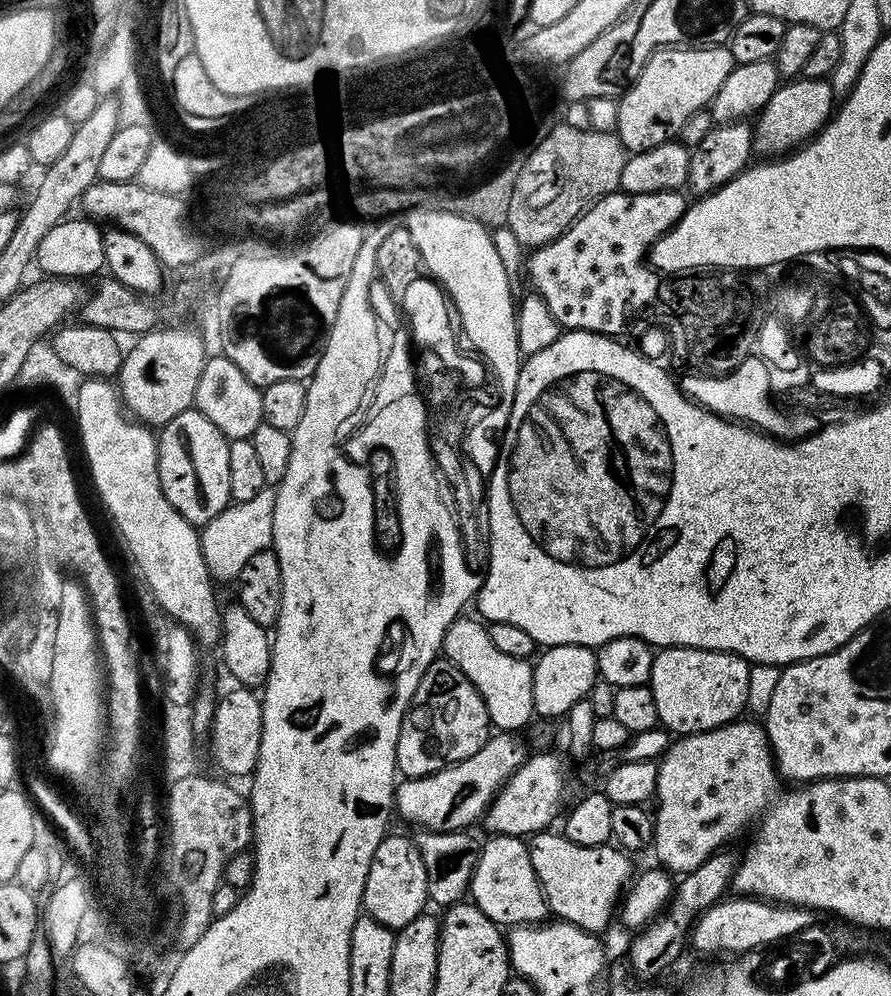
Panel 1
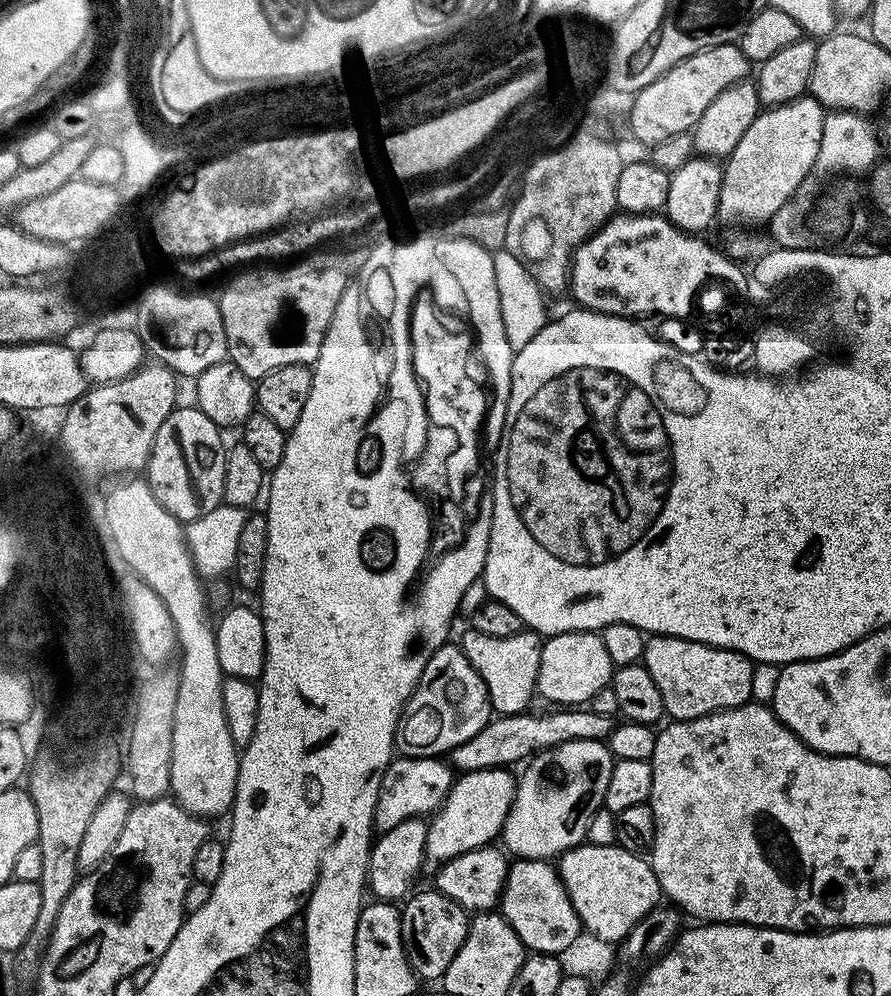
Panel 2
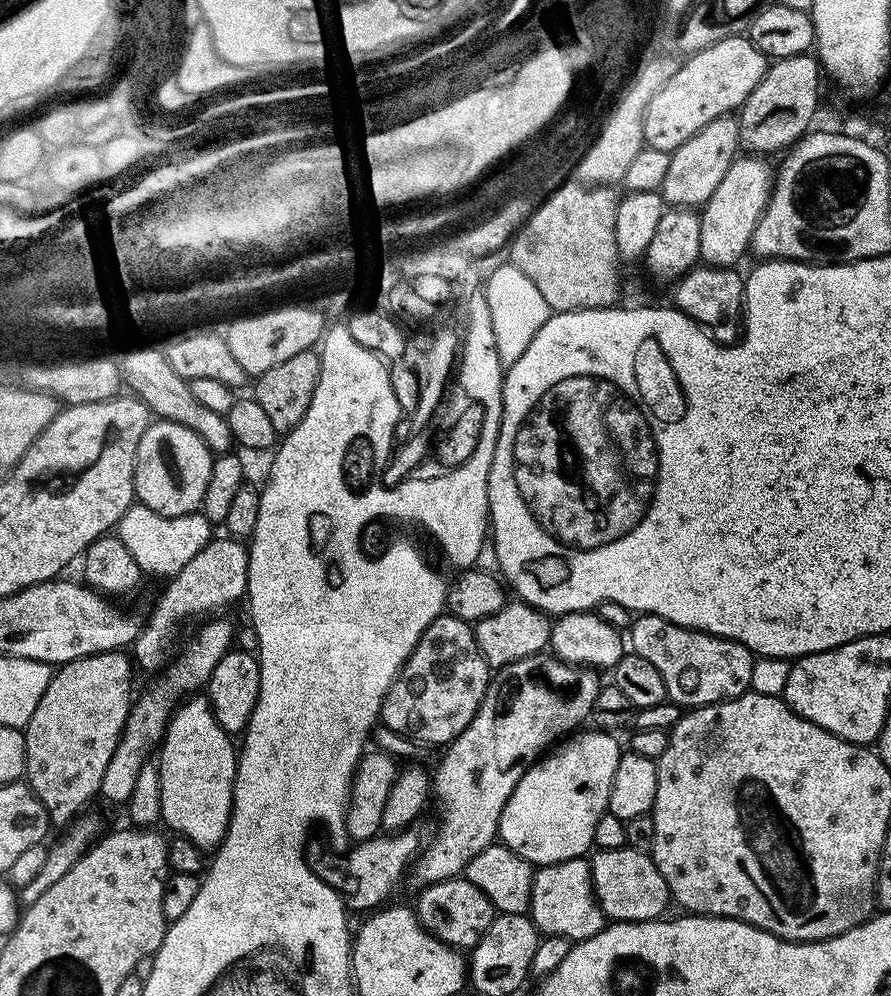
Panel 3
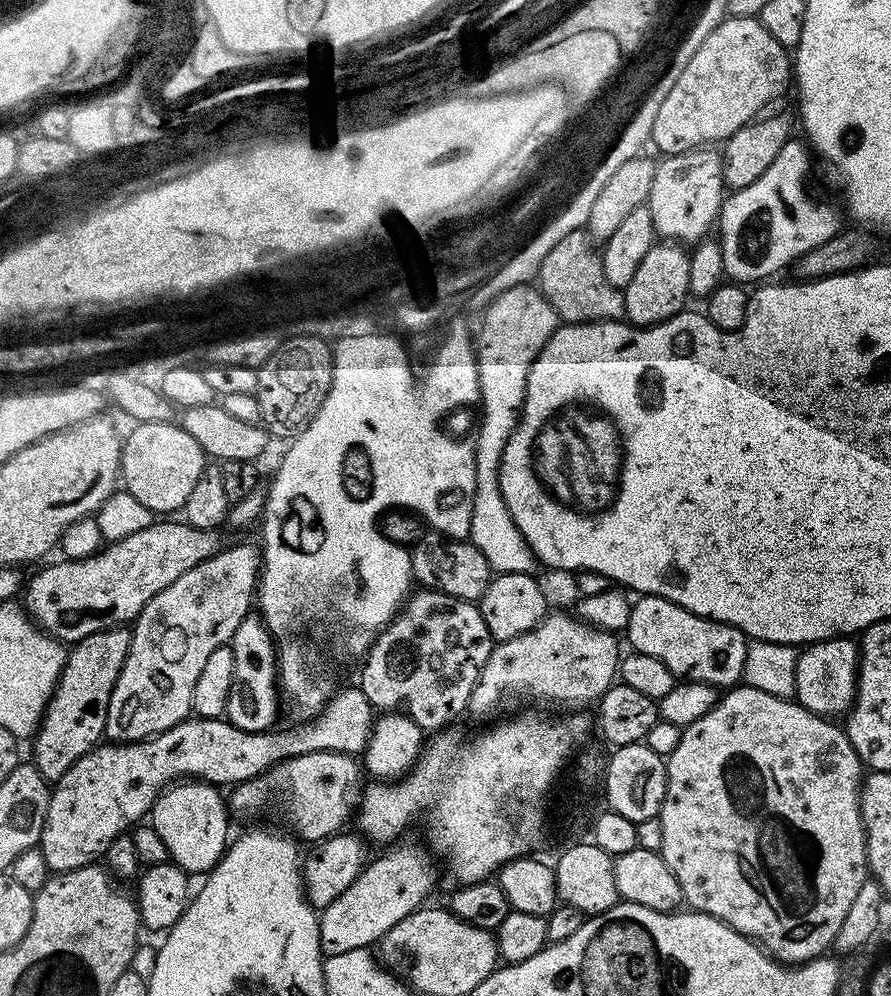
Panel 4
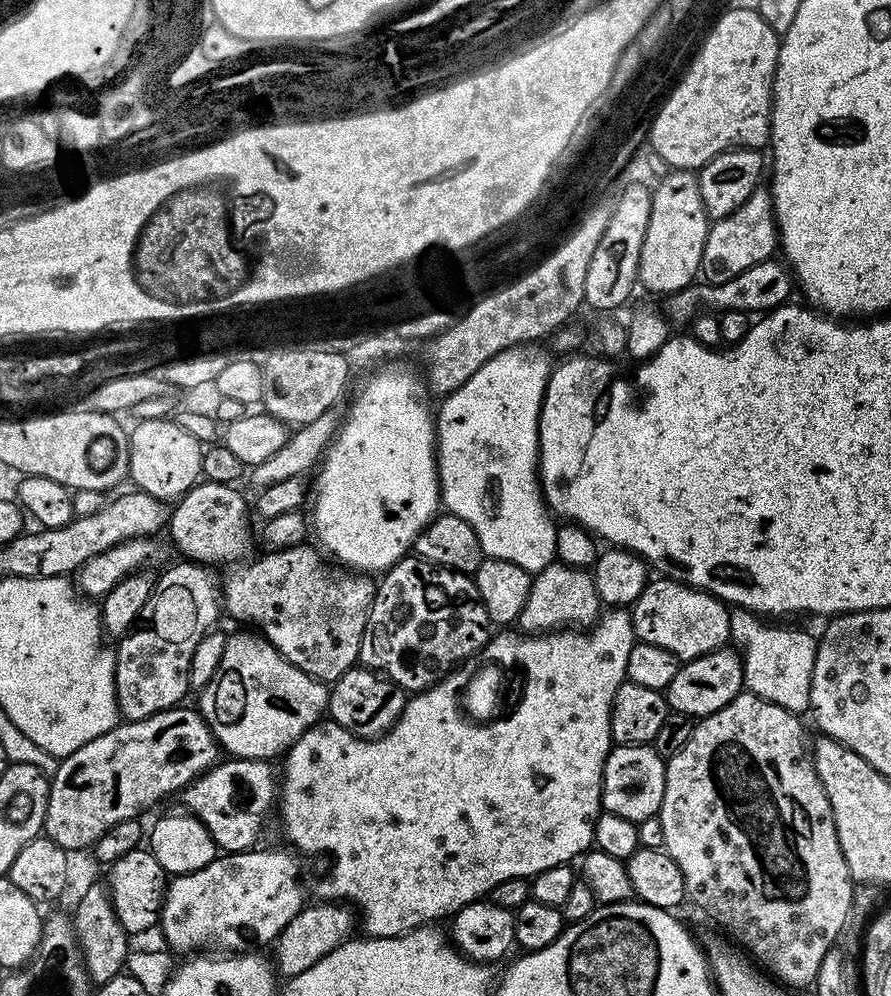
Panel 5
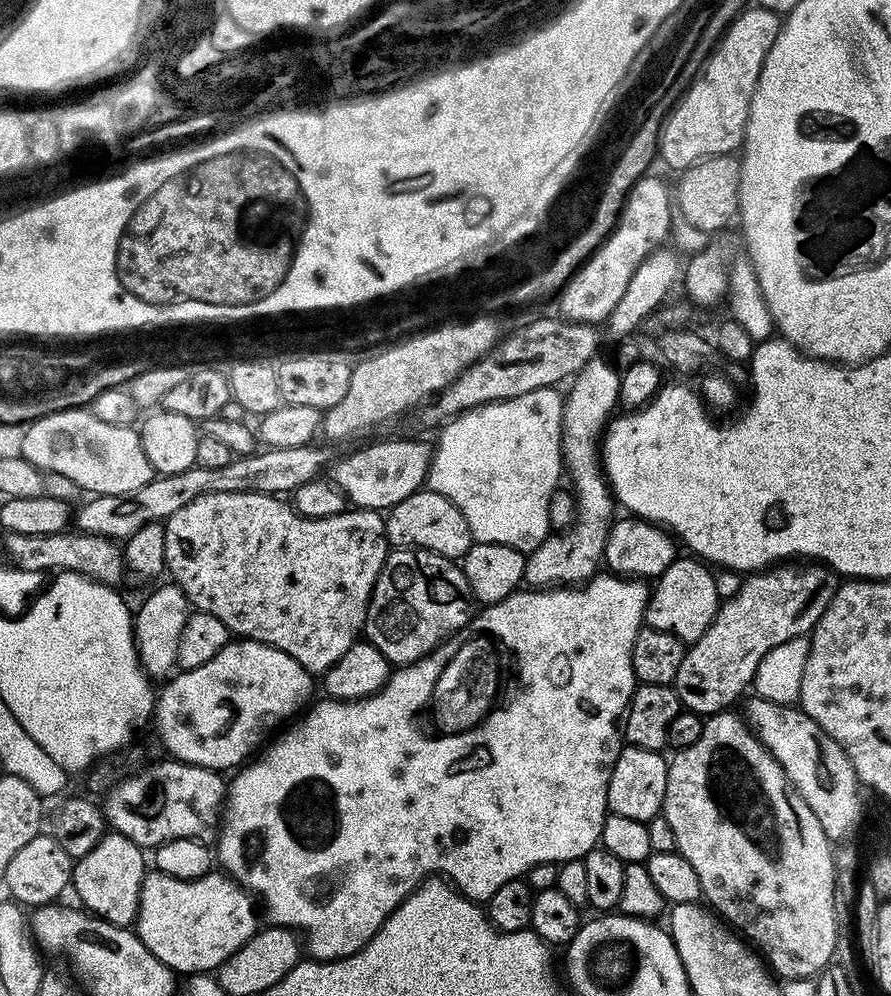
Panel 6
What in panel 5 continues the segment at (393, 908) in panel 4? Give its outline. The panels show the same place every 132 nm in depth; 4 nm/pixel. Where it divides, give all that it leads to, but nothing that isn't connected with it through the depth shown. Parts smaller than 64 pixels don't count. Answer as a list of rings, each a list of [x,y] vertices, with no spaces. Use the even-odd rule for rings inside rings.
[[[316,902],[320,904],[309,903],[298,914],[294,914],[293,920],[287,924],[286,930],[280,932],[280,937],[274,942],[276,948],[276,960],[274,956],[274,968],[281,977],[291,978],[302,974],[302,970],[310,970],[310,966],[314,966],[314,962],[322,962],[322,958],[326,958],[326,954],[330,954],[330,950],[334,950],[338,946],[342,946],[353,935],[352,927],[357,927],[358,920],[354,915],[351,907],[345,906],[340,902]]]

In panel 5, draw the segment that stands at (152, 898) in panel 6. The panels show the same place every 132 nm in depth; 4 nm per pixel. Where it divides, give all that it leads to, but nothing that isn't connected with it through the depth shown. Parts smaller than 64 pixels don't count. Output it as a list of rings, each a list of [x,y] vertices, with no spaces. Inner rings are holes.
[[[287,847],[284,848],[276,848],[273,852],[249,850],[220,854],[215,860],[202,866],[202,870],[187,872],[184,876],[172,876],[164,890],[164,905],[158,925],[158,932],[164,935],[165,942],[169,944],[165,945],[176,954],[196,954],[201,950],[243,954],[249,950],[263,949],[260,948],[263,944],[271,945],[275,942],[280,937],[280,932],[286,930],[287,924],[293,920],[294,914],[298,914],[306,906],[304,880],[300,877],[301,857]]]

